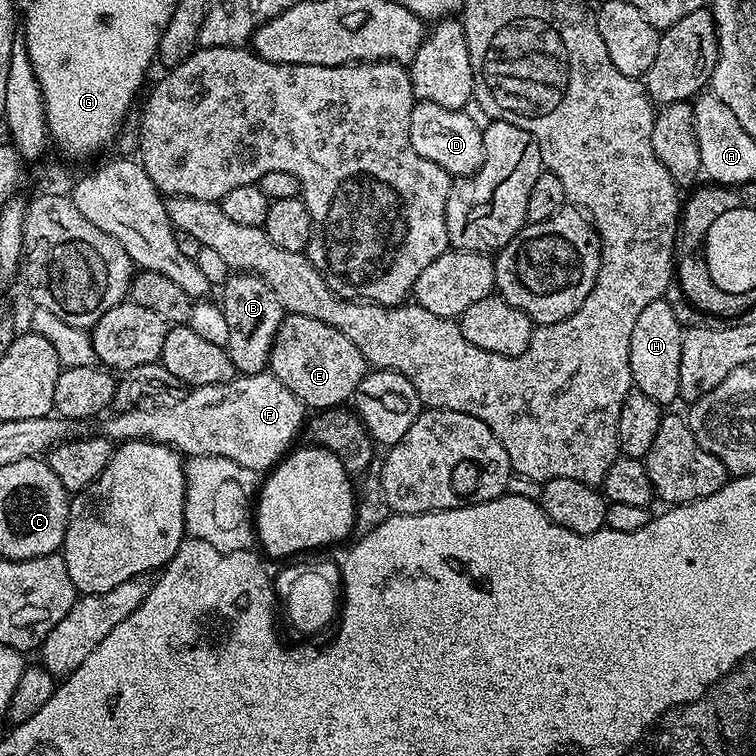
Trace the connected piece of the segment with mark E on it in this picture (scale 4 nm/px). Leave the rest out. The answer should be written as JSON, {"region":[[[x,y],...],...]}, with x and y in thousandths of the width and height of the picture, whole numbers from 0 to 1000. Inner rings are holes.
{"region":[[[381,415],[370,430],[360,459],[357,491],[370,499],[409,541],[443,540],[464,530],[474,505],[484,495],[480,468],[442,431],[421,426],[421,421]]]}

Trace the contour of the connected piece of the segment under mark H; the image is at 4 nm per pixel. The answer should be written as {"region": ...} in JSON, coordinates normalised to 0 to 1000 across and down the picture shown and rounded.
{"region":[[[874,394],[860,399],[860,405],[844,415],[839,442],[833,442],[833,489],[840,517],[854,521],[874,537],[896,533],[899,522],[899,480],[906,442],[893,410],[881,398]]]}

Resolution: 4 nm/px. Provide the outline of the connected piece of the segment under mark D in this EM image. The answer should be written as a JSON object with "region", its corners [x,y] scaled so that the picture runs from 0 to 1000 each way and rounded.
{"region":[[[552,134],[545,142],[542,175],[548,198],[594,228],[611,234],[628,229],[642,209],[640,179],[635,167],[612,144],[597,144]]]}

